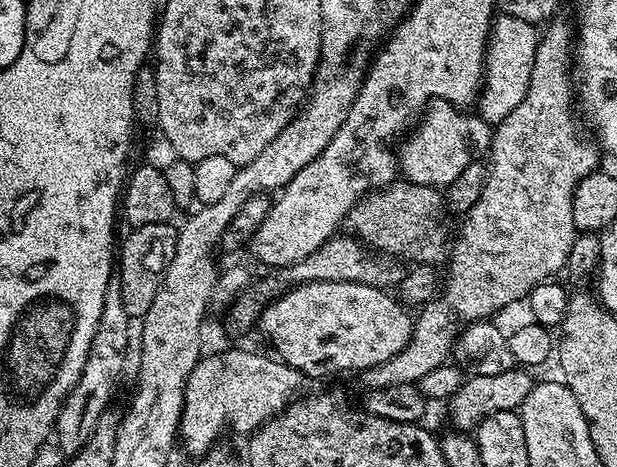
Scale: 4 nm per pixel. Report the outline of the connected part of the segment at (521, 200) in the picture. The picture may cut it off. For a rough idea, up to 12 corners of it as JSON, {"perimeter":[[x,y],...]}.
{"perimeter":[[574,28],[543,29],[530,90],[437,295],[361,389],[419,385],[460,333],[563,273],[601,167],[574,111]]}

